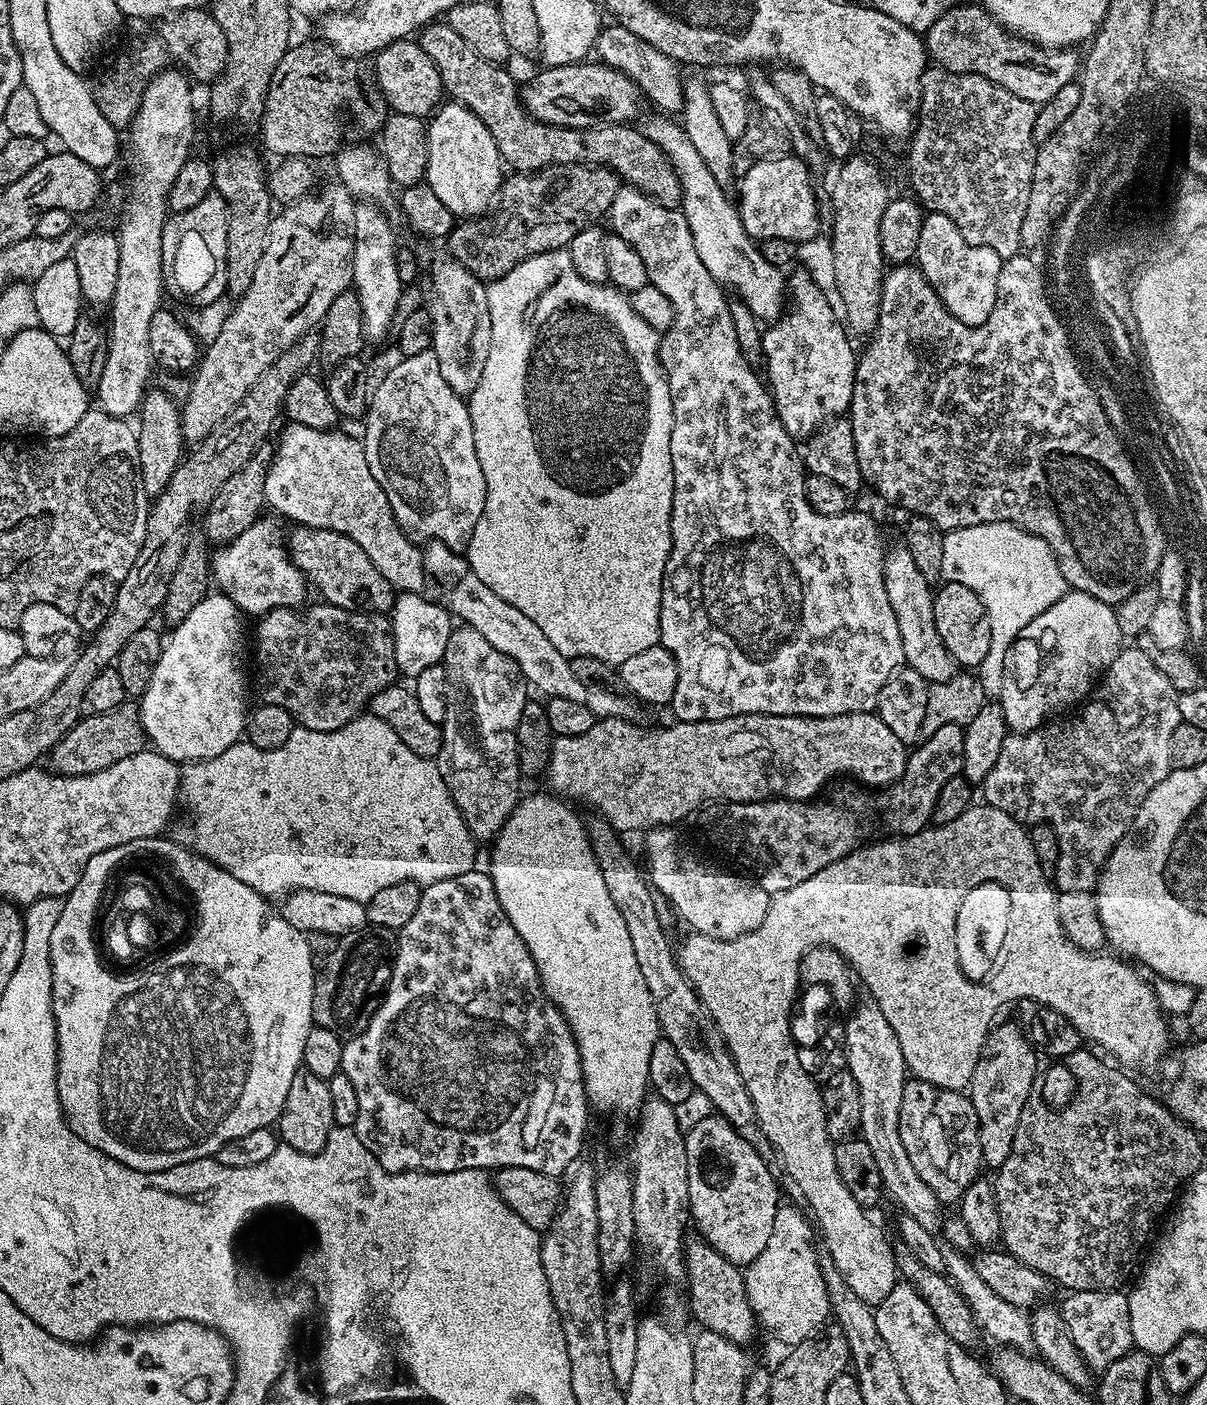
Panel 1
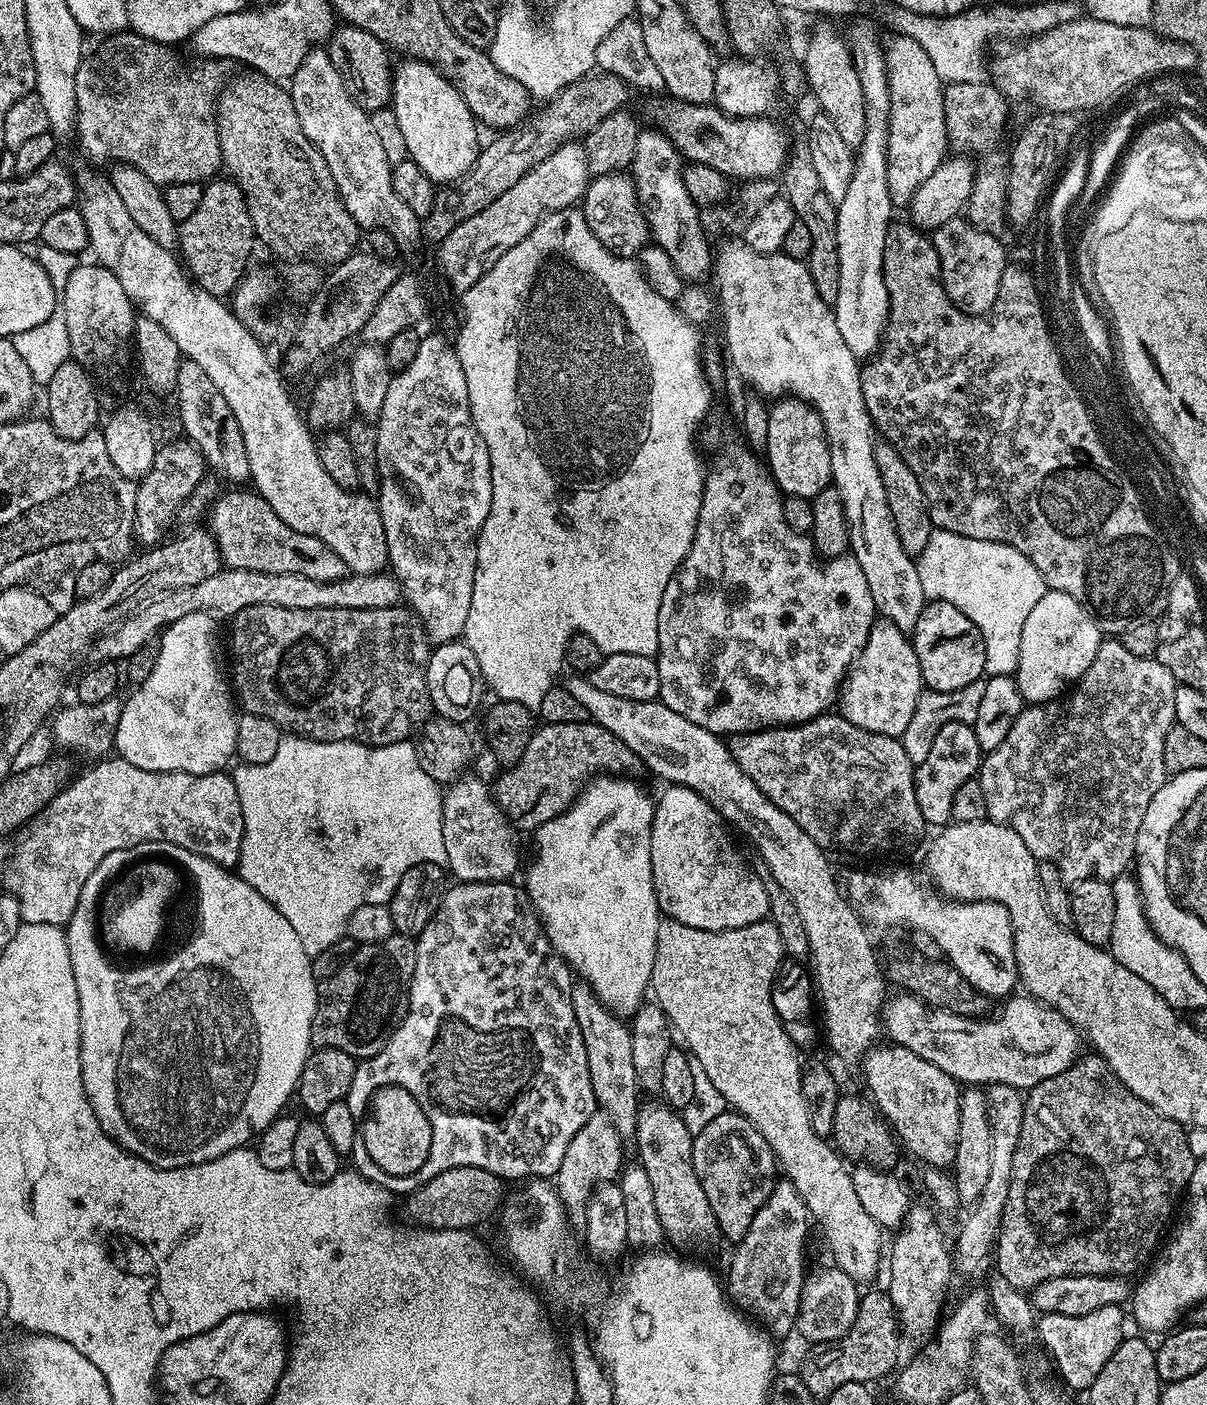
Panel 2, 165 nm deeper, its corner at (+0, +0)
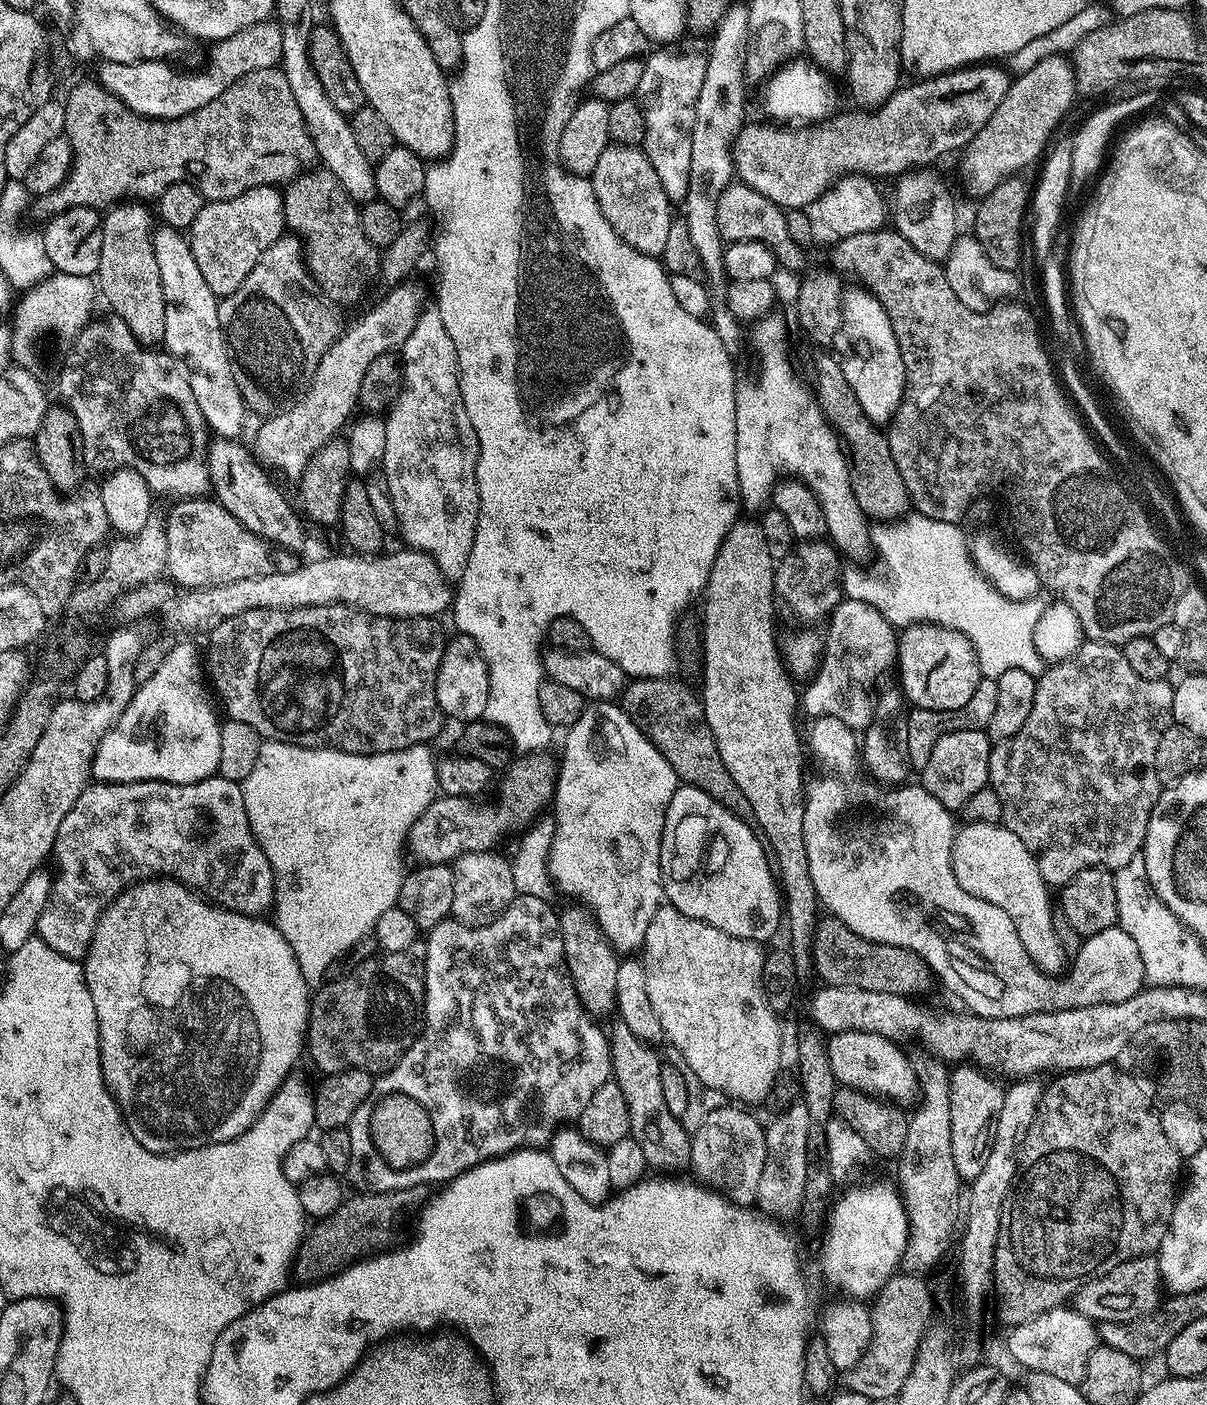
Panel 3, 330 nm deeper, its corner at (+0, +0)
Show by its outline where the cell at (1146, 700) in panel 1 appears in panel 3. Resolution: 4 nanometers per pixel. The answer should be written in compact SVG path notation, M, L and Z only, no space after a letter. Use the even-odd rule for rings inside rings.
M1088 640L1080 645L1074 655L1065 660L1049 663L1040 673L1036 681L1036 693L1034 694L1034 706L1030 706L1030 714L1026 717L1026 723L1022 730L1005 740L997 740L993 743L990 762L988 763L988 784L1002 798L1002 810L1004 827L1008 828L1036 857L1036 865L1042 874L1044 883L1049 886L1063 886L1069 884L1074 876L1077 876L1084 868L1107 868L1115 870L1126 866L1130 858L1134 858L1144 847L1146 838L1146 826L1150 822L1150 814L1158 802L1162 785L1155 773L1154 758L1158 748L1159 739L1173 723L1172 703L1174 694L1173 685L1167 679L1147 680L1138 678L1134 674L1130 662L1126 662L1123 651L1115 644L1103 644L1097 640Z

